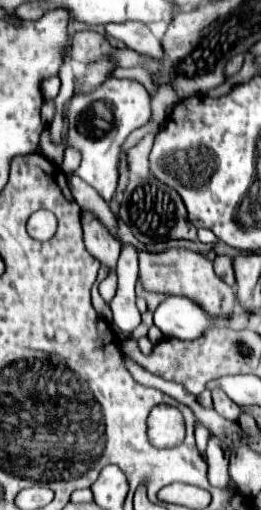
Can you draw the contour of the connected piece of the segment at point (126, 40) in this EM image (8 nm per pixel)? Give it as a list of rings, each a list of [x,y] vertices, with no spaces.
[[[137,21],[123,24],[107,24],[107,34],[121,40],[128,48],[162,60],[164,57],[161,41],[153,36],[150,29]]]

